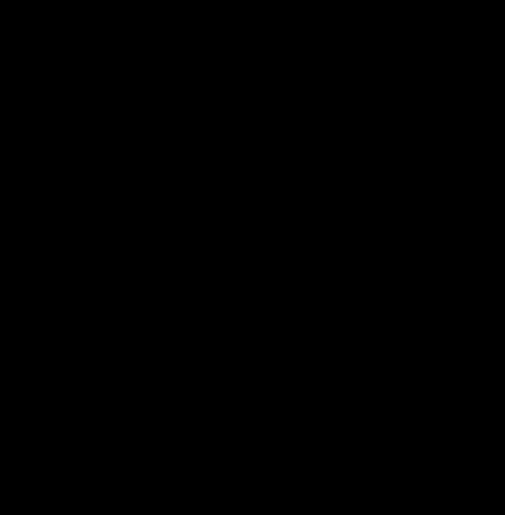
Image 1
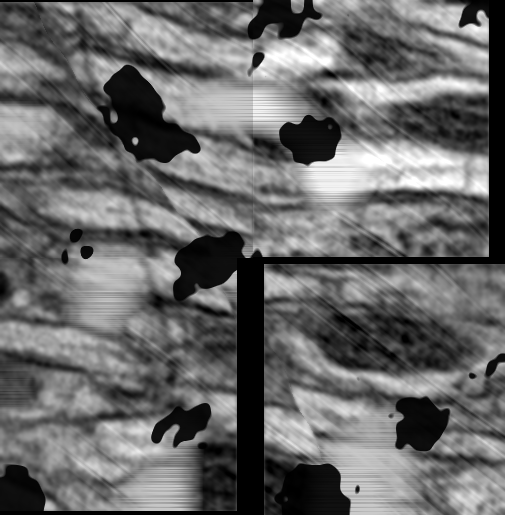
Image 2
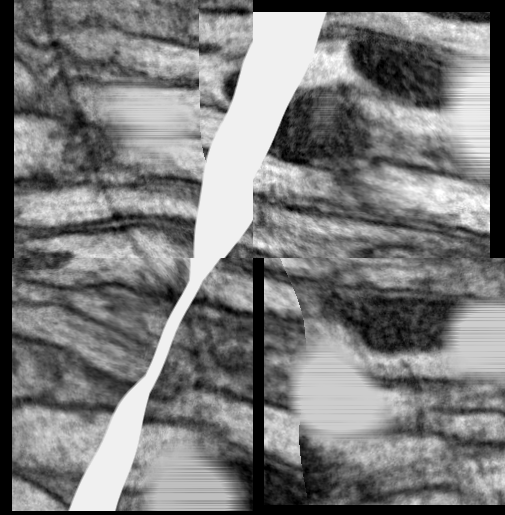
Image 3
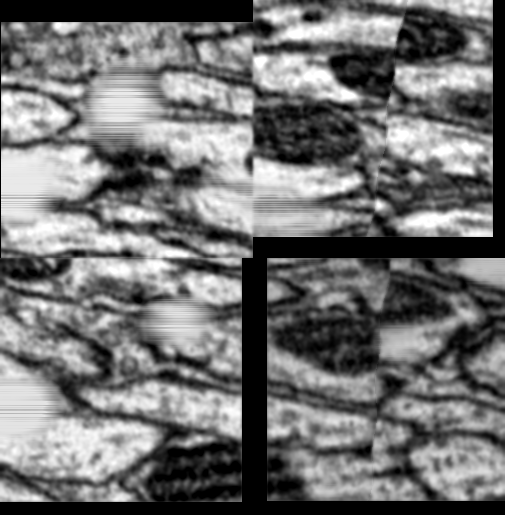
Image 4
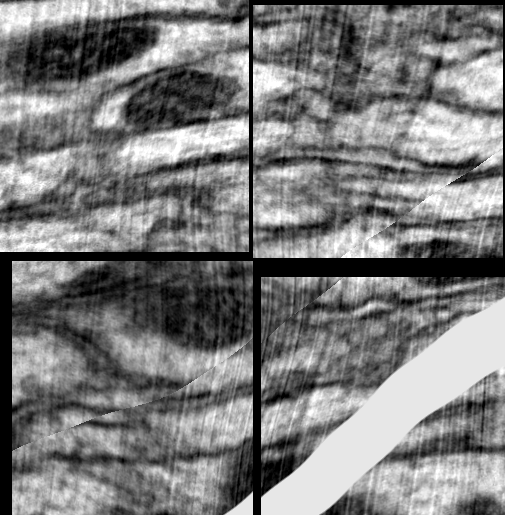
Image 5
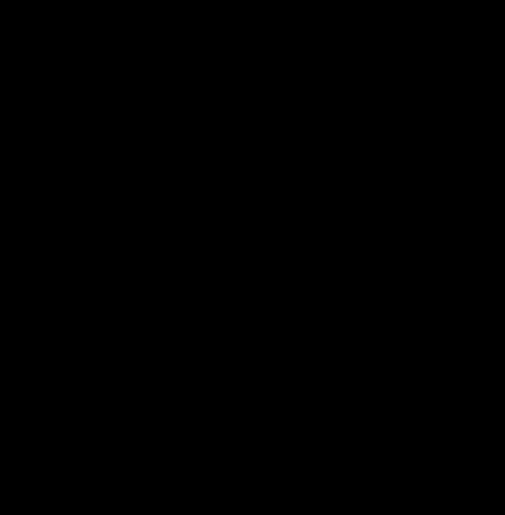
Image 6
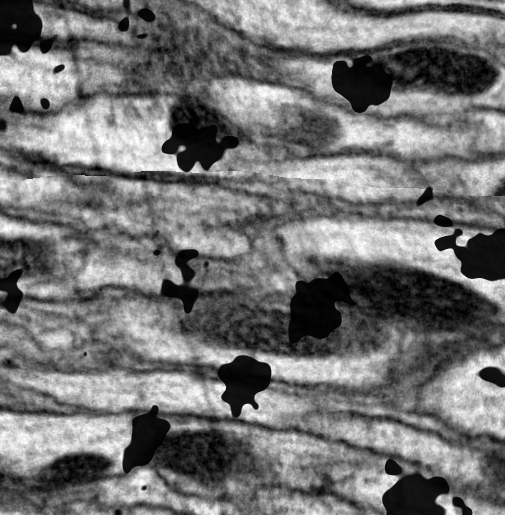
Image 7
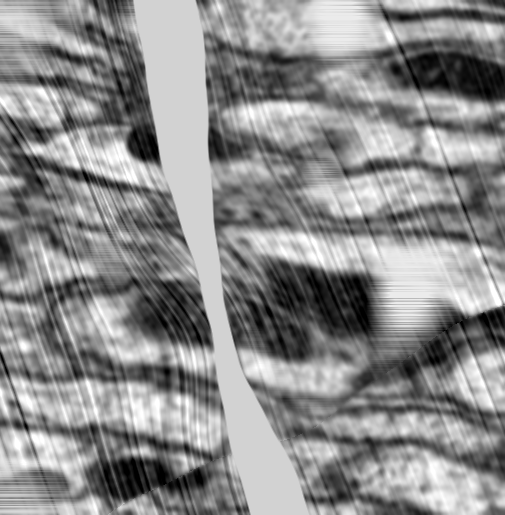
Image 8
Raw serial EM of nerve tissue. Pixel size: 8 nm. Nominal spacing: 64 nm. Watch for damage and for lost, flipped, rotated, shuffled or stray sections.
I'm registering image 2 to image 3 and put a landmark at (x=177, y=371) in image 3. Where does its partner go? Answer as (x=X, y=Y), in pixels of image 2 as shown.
(x=149, y=366)

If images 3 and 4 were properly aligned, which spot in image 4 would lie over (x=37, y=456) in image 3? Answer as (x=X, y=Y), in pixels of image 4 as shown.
(x=36, y=458)

